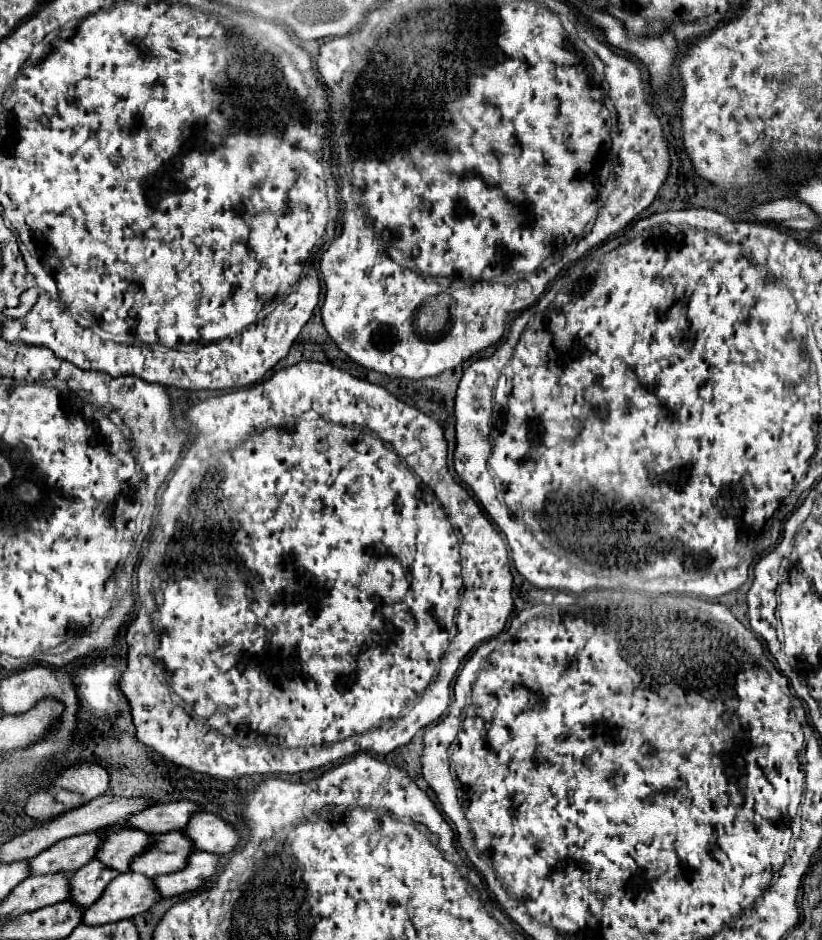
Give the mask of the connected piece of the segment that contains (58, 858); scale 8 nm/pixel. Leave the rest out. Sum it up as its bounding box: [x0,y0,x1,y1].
[30,829,106,875]

